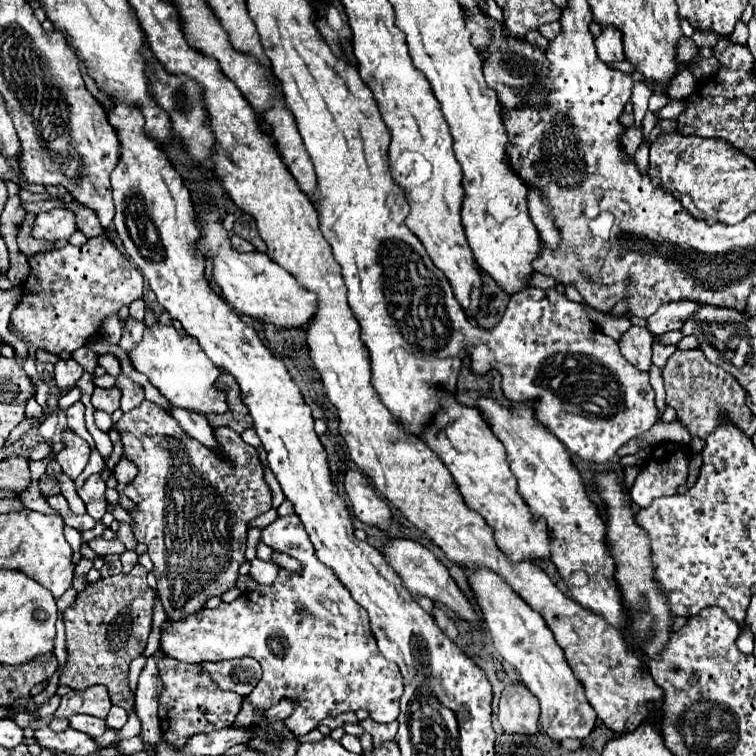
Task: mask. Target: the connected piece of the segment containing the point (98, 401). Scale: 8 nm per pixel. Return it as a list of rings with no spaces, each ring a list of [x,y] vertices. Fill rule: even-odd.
[[[96,387],[92,393],[92,405],[106,413],[114,413],[120,407],[120,399],[122,399],[122,391],[118,387],[110,387],[110,389]]]

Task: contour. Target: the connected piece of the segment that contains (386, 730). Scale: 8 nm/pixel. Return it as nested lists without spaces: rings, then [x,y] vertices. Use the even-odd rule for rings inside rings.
[[[362,721],[364,731],[368,731],[374,739],[374,745],[382,745],[386,741],[394,741],[398,731],[398,721],[392,723],[376,723],[376,721]]]

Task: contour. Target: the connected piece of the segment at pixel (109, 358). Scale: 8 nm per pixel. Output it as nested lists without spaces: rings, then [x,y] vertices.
[[[104,354],[98,356],[98,365],[103,367],[108,374],[117,376],[122,371],[118,359],[111,354]]]

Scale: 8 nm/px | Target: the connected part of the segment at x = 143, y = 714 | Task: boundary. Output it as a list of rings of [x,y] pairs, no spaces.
[[[158,647],[158,651],[148,657],[140,679],[136,687],[136,715],[142,719],[142,737],[144,741],[156,741],[156,737],[162,735],[160,723],[158,723],[158,699],[164,691],[164,683],[158,675],[158,661],[164,657],[164,651]]]

